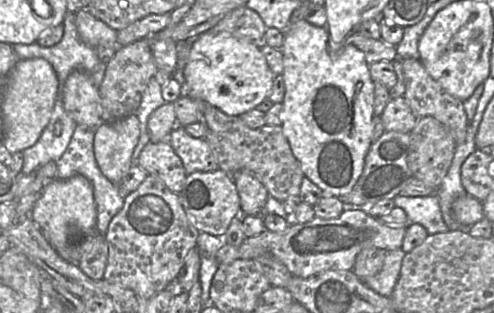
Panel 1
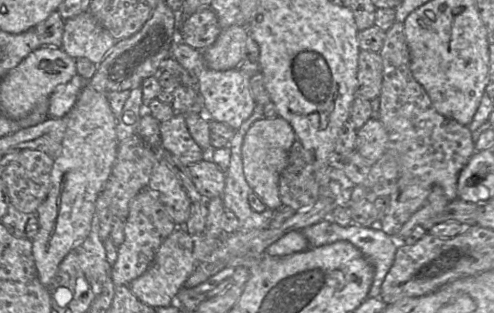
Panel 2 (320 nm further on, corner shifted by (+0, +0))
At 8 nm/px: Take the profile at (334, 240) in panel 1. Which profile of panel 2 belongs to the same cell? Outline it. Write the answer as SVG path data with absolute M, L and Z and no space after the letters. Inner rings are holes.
M394 23L385 33L385 42L379 52L383 82L378 119L388 134L386 153L393 155L399 165L399 179L379 225L384 233L395 238L412 214L422 207L434 185L443 189L449 201L457 198L458 175L476 150L468 126L439 114L425 89L414 78L404 23Z

